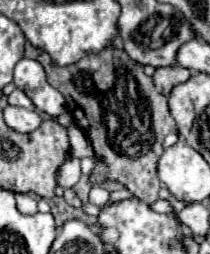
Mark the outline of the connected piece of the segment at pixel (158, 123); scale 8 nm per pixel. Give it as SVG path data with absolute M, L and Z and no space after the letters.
M108 46L98 54L88 54L68 68L50 62L46 52L40 52L38 62L44 66L48 82L64 96L66 110L72 114L74 122L86 130L96 154L104 158L104 164L96 164L92 180L118 180L142 202L156 202L160 190L156 166L164 152L162 140L168 132L176 132L178 128L168 112L168 100L156 92L142 64L136 64L116 46Z

